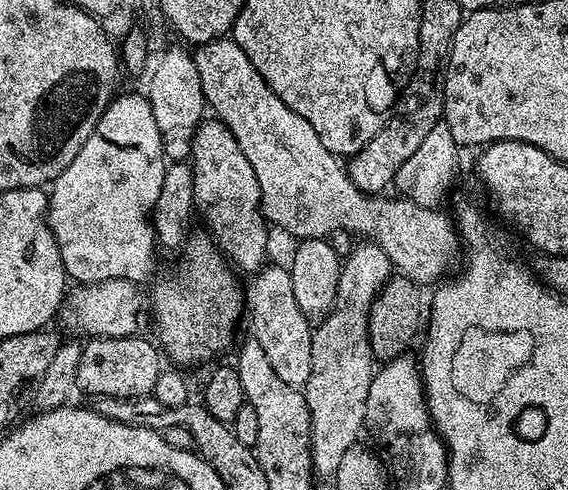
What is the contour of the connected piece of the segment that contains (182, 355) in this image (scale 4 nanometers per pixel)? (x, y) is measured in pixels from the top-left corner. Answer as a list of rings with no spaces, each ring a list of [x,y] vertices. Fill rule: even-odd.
[[[200,232],[184,243],[177,278],[165,278],[153,290],[155,342],[174,367],[197,366],[217,358],[233,342],[237,321],[242,321],[247,298],[238,277],[217,243]],[[165,349],[165,350],[164,350]],[[169,357],[169,358],[168,358]]]

